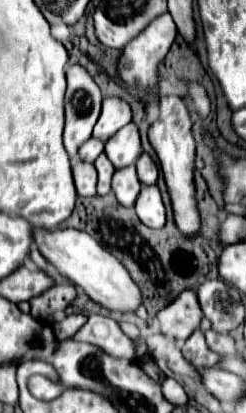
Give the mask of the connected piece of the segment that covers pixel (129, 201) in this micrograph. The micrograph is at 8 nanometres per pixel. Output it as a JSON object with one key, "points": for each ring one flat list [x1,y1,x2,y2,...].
{"points":[[127,166,115,172,113,176,113,194,119,200,119,204,123,204,125,208,133,208,135,200,139,196,141,190,141,182,135,174,135,166]]}

